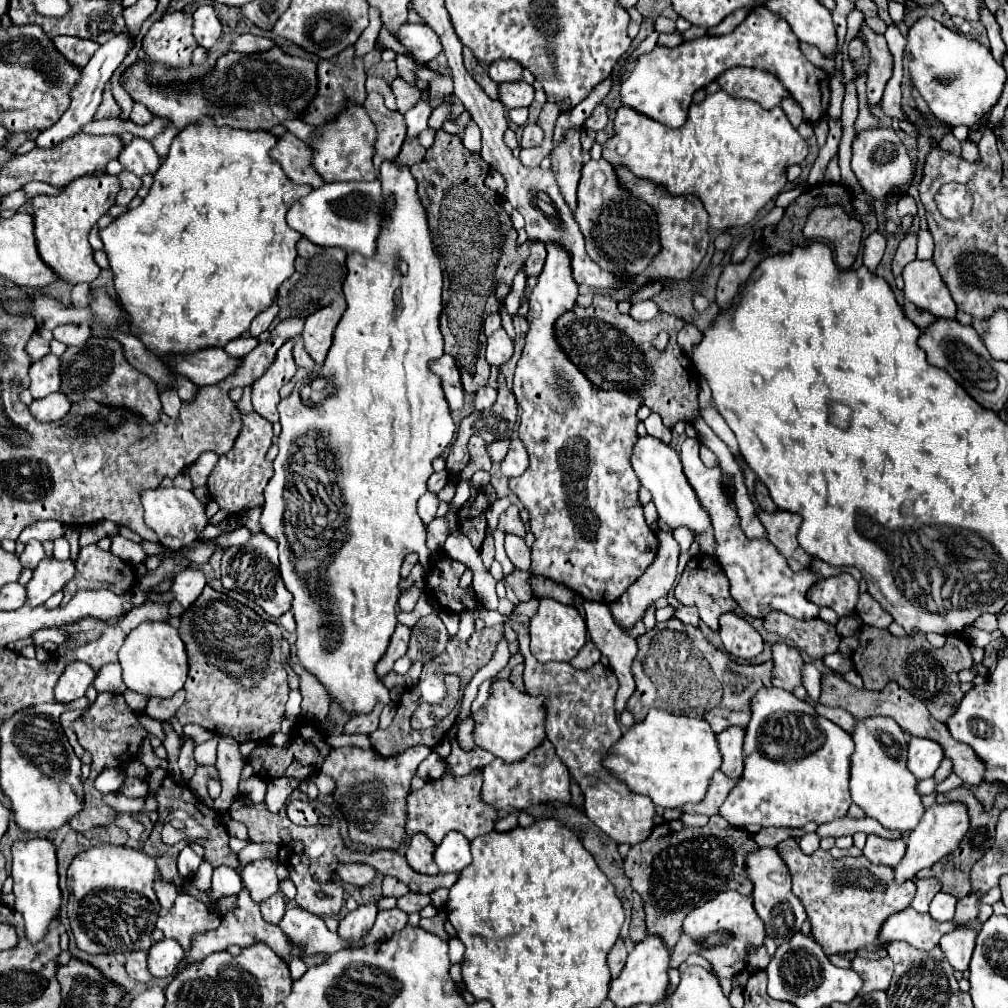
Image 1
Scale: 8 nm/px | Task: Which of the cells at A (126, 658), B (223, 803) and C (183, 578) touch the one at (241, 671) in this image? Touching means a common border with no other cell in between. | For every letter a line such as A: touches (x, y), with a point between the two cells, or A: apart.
A: touches (186, 654)
B: touches (230, 736)
C: touches (193, 602)

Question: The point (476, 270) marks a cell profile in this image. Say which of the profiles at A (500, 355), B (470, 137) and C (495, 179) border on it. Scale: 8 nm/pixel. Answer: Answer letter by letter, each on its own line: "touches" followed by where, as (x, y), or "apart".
A: touches (485, 352)
B: touches (465, 146)
C: touches (489, 186)

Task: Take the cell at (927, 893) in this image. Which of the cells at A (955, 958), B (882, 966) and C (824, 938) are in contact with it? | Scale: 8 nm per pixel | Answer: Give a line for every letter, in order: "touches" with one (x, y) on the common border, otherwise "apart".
A: apart
B: apart
C: touches (915, 893)

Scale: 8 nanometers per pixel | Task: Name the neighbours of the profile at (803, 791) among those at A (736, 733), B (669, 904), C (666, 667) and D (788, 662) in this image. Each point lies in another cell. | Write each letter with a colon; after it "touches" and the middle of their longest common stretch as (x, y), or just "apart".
A: touches (743, 752)
B: touches (725, 818)
C: touches (750, 702)
D: touches (782, 688)

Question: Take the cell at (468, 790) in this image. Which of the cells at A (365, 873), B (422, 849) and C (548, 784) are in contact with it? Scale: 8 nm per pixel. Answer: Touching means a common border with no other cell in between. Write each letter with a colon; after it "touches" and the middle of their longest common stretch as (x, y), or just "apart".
A: apart
B: touches (426, 836)
C: touches (484, 801)

